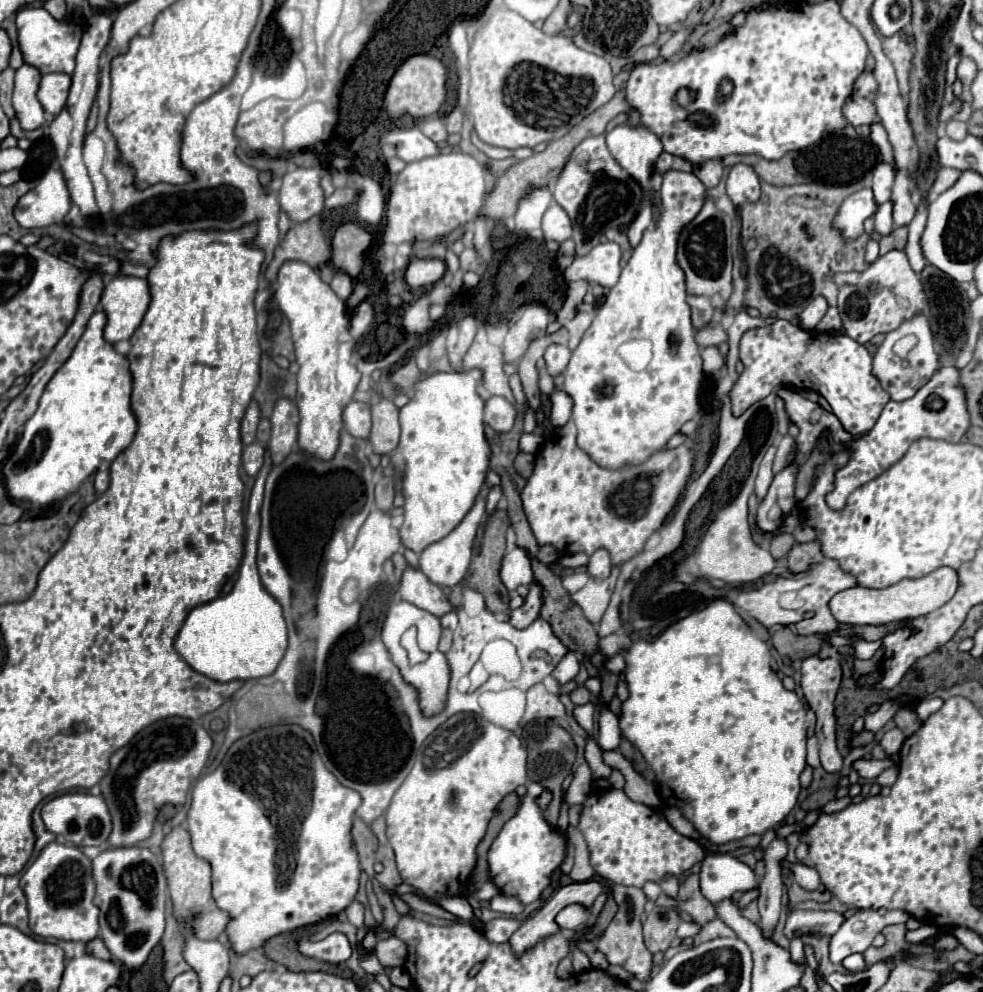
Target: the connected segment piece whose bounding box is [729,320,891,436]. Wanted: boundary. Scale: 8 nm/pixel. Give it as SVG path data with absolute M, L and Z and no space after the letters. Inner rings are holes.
M775 320L773 324L753 328L743 334L739 358L745 368L729 392L733 416L741 416L749 406L769 396L783 384L797 390L815 390L821 394L829 402L831 412L839 418L843 428L851 436L859 436L875 426L881 410L891 400L871 374L873 358L869 350L841 332L839 336L837 332L817 334L803 330L791 320Z

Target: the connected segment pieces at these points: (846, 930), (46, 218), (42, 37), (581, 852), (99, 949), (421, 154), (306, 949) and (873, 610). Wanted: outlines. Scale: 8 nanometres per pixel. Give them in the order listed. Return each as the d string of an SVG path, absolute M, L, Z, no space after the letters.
M857 910L851 918L845 920L841 930L835 932L831 940L831 962L839 964L851 954L865 952L873 938L891 924L905 924L909 920L909 914L903 910L891 910L891 912L877 912L877 910Z
M47 170L39 184L29 190L15 206L13 216L23 228L43 228L63 224L71 200L61 172Z
M21 8L17 12L17 42L25 54L25 62L39 68L41 74L65 72L71 74L75 68L75 54L85 32L85 22L57 22L45 8Z
M569 826L569 840L575 844L575 864L573 864L573 870L569 876L573 882L585 882L585 880L593 878L593 866L589 862L587 842L585 842L583 834L573 826Z
M97 936L97 938L93 938L93 940L89 940L87 944L85 944L85 952L87 954L91 954L91 956L95 956L95 958L101 958L101 960L115 960L111 954L109 954L109 950L107 950L107 946L103 944L103 940Z
M417 126L395 128L385 136L385 140L397 146L397 156L405 162L423 160L423 158L435 156L439 152L439 146L431 138L427 138Z
M333 932L333 934L329 934L327 938L323 938L319 942L301 940L299 942L299 952L303 956L309 956L309 958L339 964L339 962L345 962L351 956L351 944L345 938L345 934Z
M943 566L923 578L907 578L881 590L865 586L853 586L841 590L831 598L829 608L835 620L843 624L885 624L893 620L913 620L941 608L945 602L949 602L949 598L953 598L957 588L959 588L957 570Z

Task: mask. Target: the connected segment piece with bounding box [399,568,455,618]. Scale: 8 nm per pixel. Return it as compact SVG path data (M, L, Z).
M407 568L403 572L399 594L401 594L403 600L415 604L417 608L423 608L423 610L431 612L437 618L441 618L441 616L445 616L445 614L449 614L449 612L455 610L449 604L449 600L445 598L443 590L437 584L429 582L425 578L425 574L421 574L421 570Z

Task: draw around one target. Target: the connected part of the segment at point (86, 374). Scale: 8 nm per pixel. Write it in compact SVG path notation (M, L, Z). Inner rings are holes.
M103 310L95 312L77 342L75 350L71 352L69 360L53 374L49 380L37 412L27 420L25 430L9 456L3 462L3 478L13 500L29 500L39 506L47 506L53 500L61 500L73 494L81 482L99 468L101 462L113 462L119 452L123 452L137 430L137 420L131 408L131 390L133 390L133 376L129 370L127 356L113 350L111 344L105 342L103 330L107 324L107 314Z

